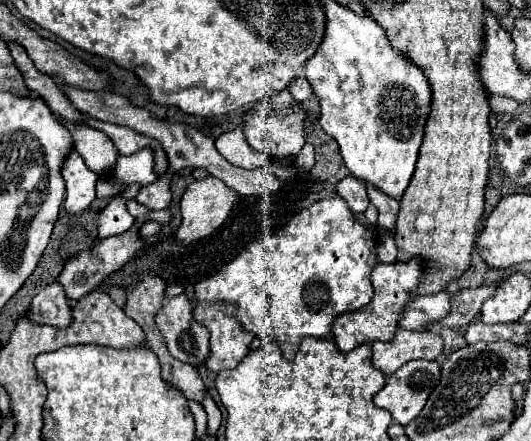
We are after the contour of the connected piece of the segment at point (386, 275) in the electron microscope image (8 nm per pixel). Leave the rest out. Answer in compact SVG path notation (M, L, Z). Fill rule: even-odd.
M411 258L409 262L375 266L371 274L371 282L375 286L375 298L371 298L369 306L363 306L363 310L355 310L355 314L341 314L339 320L335 320L335 326L331 328L333 340L339 346L339 350L347 352L363 342L375 342L375 340L387 342L395 336L401 314L405 306L413 300L413 290L419 286L421 276L425 274L423 264L425 264L423 258Z

